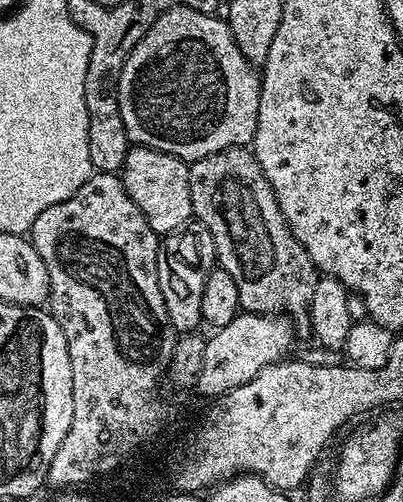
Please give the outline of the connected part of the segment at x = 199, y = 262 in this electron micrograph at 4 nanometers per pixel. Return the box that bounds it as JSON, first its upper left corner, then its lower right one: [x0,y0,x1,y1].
[156,225,216,333]

